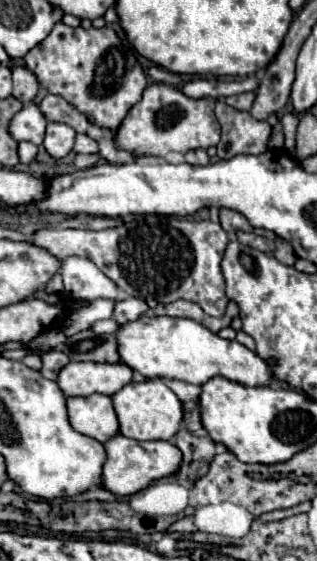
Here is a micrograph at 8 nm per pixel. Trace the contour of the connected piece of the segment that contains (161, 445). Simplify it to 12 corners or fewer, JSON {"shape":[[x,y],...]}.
{"shape":[[164,440],[104,442],[102,488],[140,492],[174,474],[182,452]]}

